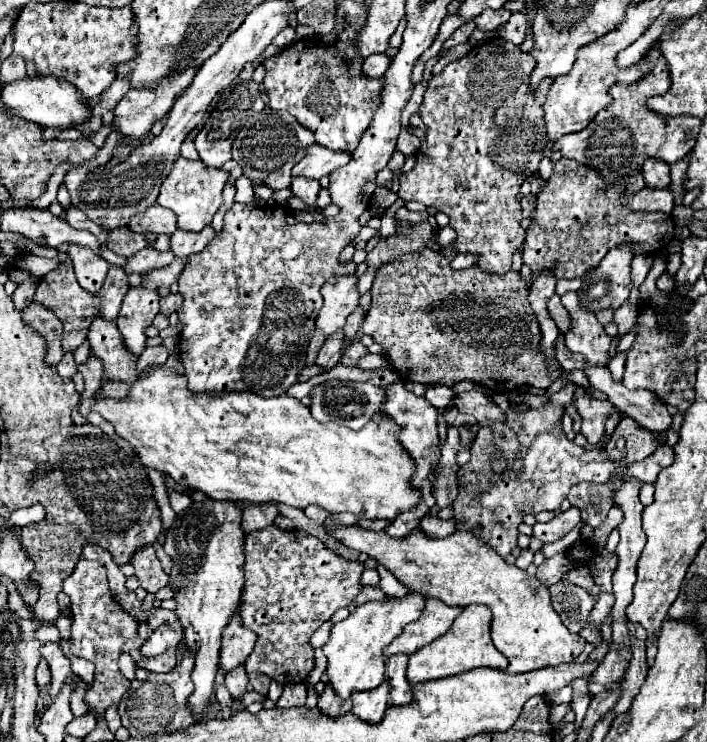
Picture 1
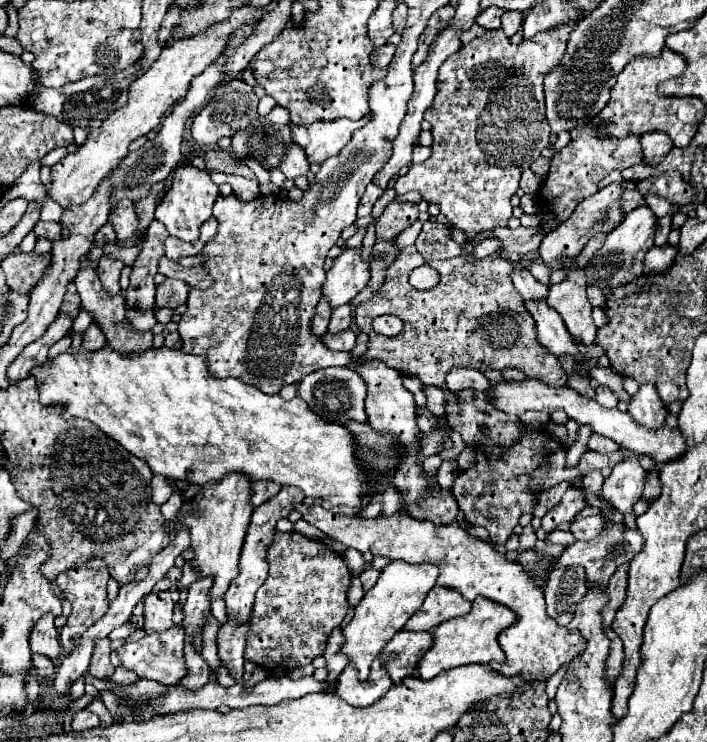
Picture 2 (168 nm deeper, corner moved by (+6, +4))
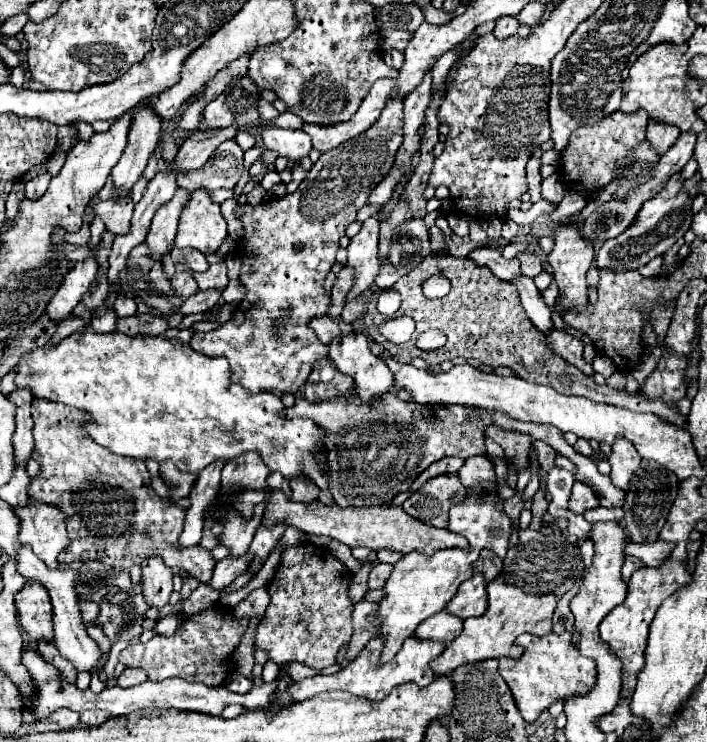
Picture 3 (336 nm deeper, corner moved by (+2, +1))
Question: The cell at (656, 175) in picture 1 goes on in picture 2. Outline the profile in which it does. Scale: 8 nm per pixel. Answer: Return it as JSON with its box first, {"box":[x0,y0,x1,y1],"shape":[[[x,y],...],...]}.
{"box":[641,131,673,169],"shape":[[[659,131],[655,133],[645,133],[641,137],[641,145],[643,145],[643,163],[657,169],[661,165],[661,161],[665,159],[665,155],[671,151],[673,143],[669,143],[667,135],[661,135]]]}

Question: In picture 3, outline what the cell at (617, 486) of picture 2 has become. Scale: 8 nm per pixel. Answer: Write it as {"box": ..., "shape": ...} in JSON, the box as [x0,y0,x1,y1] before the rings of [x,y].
{"box":[609,436,641,488],"shape":[[[617,436],[615,442],[611,444],[611,456],[609,456],[609,464],[611,464],[611,480],[617,488],[627,488],[629,486],[629,478],[633,478],[637,466],[641,464],[641,456],[635,450],[635,446],[627,440]]]}

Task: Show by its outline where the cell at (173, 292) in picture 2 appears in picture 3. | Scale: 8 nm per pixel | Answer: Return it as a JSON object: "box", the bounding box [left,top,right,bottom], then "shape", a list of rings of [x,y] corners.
{"box":[173,270,197,300],"shape":[[[185,270],[185,272],[175,272],[173,276],[173,290],[177,290],[177,296],[181,296],[183,300],[187,300],[189,296],[197,294],[197,282],[193,278],[193,272],[191,270]]]}

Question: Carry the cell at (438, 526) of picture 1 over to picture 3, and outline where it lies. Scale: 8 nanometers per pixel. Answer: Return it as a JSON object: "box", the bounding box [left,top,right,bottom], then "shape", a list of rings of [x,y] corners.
{"box":[403,474,465,528],"shape":[[[439,474],[413,492],[403,502],[403,508],[407,514],[429,526],[445,528],[449,520],[449,508],[461,500],[465,500],[465,488],[461,486],[459,476]]]}

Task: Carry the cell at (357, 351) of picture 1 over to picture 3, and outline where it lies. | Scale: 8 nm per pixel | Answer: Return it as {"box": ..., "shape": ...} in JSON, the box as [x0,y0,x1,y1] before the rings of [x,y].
{"box":[309,316,355,344],"shape":[[[321,316],[321,318],[313,318],[309,320],[309,328],[317,334],[317,338],[323,344],[329,344],[331,338],[335,336],[345,336],[349,332],[355,332],[355,328],[347,322],[343,322],[341,318],[331,318],[331,316]]]}

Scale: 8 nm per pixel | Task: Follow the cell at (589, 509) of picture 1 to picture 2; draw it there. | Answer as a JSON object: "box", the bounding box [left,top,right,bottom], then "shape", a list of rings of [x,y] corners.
{"box":[577,471,603,495],"shape":[[[593,471],[591,475],[585,475],[585,477],[581,479],[581,487],[577,487],[577,489],[579,489],[583,495],[599,495],[601,487],[603,487],[603,475],[597,473],[597,471]]]}

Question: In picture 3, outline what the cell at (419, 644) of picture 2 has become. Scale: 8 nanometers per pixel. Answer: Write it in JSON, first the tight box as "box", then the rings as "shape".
{"box":[415,610,463,642],"shape":[[[441,610],[441,614],[433,614],[433,618],[427,618],[425,622],[421,622],[415,638],[451,642],[461,634],[461,630],[463,630],[463,620],[451,614],[449,610]]]}

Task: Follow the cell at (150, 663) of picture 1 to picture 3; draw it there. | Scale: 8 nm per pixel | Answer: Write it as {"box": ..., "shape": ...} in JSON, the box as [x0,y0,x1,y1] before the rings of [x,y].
{"box":[119,604,249,686],"shape":[[[213,604],[207,610],[189,616],[173,636],[153,636],[149,642],[129,644],[121,654],[119,662],[129,668],[141,668],[149,674],[149,680],[161,682],[165,678],[185,678],[189,682],[203,682],[209,686],[223,686],[231,674],[231,656],[245,634],[249,618],[235,618],[231,608]]]}

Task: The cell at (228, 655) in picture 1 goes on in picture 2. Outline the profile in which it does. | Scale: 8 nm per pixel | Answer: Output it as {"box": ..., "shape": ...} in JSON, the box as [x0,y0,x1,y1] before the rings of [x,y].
{"box":[225,487,305,623],"shape":[[[283,487],[273,499],[269,499],[267,503],[263,503],[261,507],[257,507],[253,511],[251,517],[251,525],[247,529],[247,539],[241,551],[241,563],[239,563],[239,575],[237,579],[233,579],[229,591],[225,593],[225,605],[227,605],[227,615],[231,619],[237,619],[239,623],[245,623],[245,619],[249,619],[249,611],[253,607],[253,599],[257,589],[261,587],[261,583],[267,579],[267,563],[265,563],[265,549],[273,539],[273,531],[275,531],[275,523],[281,517],[287,517],[295,505],[295,501],[303,501],[305,495],[301,495],[301,491],[297,491],[297,487]]]}

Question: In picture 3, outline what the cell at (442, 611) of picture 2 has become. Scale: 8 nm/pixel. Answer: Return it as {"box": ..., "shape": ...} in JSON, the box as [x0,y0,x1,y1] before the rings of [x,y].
{"box":[447,572,487,620],"shape":[[[475,572],[473,578],[465,580],[459,586],[459,592],[449,602],[447,610],[451,610],[453,614],[457,614],[463,620],[467,620],[471,616],[481,616],[487,610],[487,590],[485,590],[485,586],[487,586],[487,582],[485,582],[483,574]]]}

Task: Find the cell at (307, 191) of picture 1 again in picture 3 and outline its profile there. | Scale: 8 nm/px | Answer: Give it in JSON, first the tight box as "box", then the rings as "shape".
{"box":[261,122,311,162],"shape":[[[273,122],[261,130],[261,138],[265,142],[265,148],[275,150],[279,156],[285,156],[291,162],[299,162],[309,154],[311,140],[309,134],[303,130],[285,130],[285,128],[275,128]]]}

